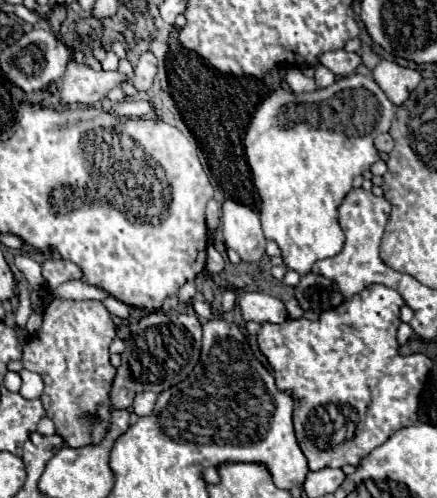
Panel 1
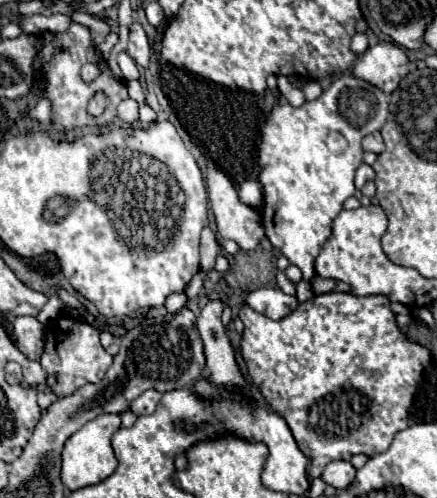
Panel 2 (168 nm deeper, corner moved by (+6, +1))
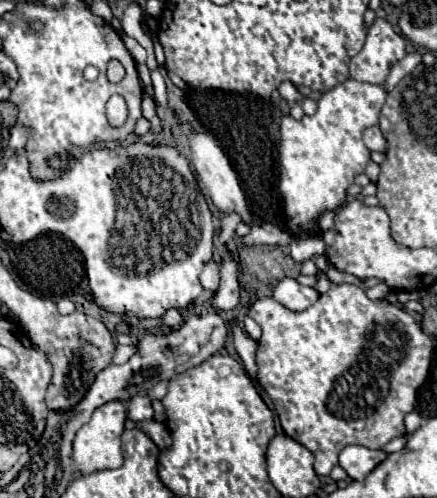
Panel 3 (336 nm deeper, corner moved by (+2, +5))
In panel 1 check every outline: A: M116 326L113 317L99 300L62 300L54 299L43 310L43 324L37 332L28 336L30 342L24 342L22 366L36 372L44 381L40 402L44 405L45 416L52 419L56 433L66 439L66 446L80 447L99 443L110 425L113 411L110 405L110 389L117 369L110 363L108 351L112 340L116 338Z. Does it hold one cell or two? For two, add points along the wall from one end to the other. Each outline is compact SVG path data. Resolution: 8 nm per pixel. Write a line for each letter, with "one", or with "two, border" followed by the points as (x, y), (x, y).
A: one

